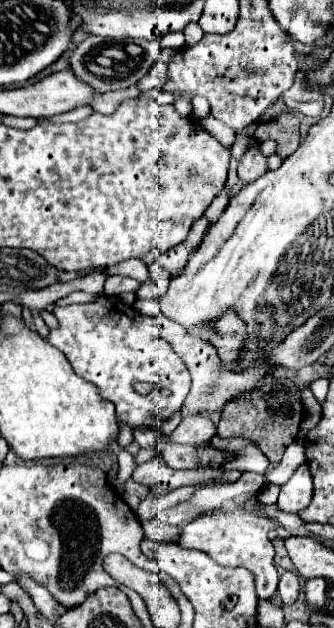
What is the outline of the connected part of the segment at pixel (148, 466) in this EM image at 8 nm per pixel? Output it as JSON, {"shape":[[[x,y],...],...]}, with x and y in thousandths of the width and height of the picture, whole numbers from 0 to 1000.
{"shape":[[[464,728],[428,740],[416,740],[398,756],[392,756],[410,769],[428,769],[434,775],[494,775],[506,769],[506,760],[494,756],[494,734],[482,728]]]}

